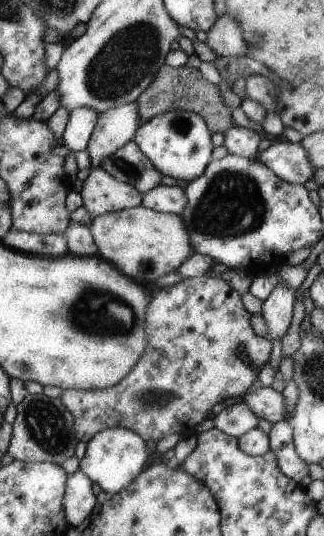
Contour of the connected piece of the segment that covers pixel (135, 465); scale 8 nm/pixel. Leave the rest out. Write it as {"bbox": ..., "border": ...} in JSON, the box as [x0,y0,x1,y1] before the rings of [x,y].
{"bbox":[80,428,147,494],"border":[[[106,428],[88,442],[85,456],[80,460],[80,469],[89,480],[99,484],[103,491],[115,494],[127,488],[142,474],[147,460],[147,444],[142,436],[126,428]]]}

